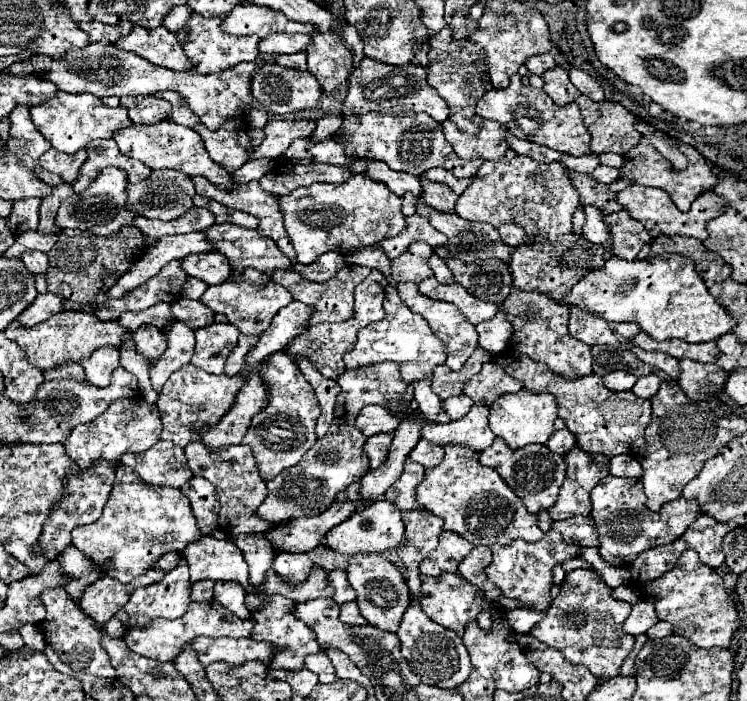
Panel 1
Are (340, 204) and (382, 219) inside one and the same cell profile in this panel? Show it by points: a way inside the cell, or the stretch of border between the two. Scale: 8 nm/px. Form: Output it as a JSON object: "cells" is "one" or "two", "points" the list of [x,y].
{"cells":"one","points":[[365,209]]}

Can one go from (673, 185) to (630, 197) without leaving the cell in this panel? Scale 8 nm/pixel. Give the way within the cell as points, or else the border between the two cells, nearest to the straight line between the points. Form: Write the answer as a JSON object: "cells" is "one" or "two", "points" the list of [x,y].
{"cells":"two","points":[[635,184],[662,188],[669,194],[673,204],[684,213],[690,210],[691,204],[697,199],[697,196],[701,195],[701,192],[713,189]]}

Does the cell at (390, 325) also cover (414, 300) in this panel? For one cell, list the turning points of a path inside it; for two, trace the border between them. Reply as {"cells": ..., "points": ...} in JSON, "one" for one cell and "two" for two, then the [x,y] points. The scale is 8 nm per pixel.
{"cells":"two","points":[[396,285],[397,292],[405,306],[409,310],[423,316],[433,334],[445,345],[445,352],[447,353],[445,364]]}

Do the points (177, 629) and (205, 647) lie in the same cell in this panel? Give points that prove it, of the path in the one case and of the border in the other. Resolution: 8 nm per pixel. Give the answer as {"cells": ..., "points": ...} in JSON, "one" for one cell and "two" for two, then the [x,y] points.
{"cells":"two","points":[[185,648],[187,644],[192,643],[194,639],[197,639],[201,636],[206,636],[209,638],[250,637]]}

